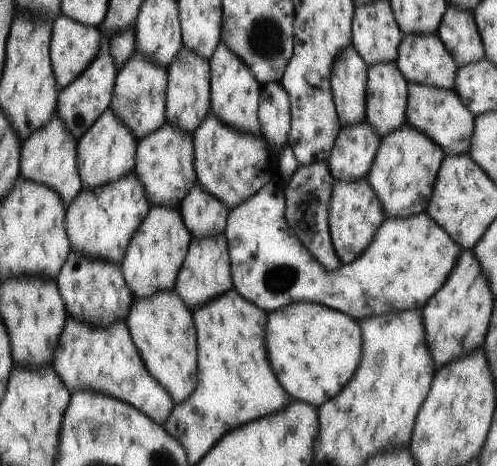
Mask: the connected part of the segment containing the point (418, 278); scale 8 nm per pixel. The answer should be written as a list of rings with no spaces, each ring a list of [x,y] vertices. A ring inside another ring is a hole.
[[[278,179],[265,184],[248,200],[234,207],[229,212],[224,236],[227,238],[230,253],[230,272],[233,287],[238,294],[257,304],[259,308],[271,312],[275,308],[287,306],[291,302],[323,303],[329,308],[341,310],[353,318],[363,318],[369,314],[383,314],[385,310],[405,310],[405,308],[421,308],[429,296],[433,296],[441,284],[446,282],[449,270],[459,258],[461,246],[426,212],[405,217],[387,217],[377,228],[371,244],[365,252],[347,265],[329,271],[325,269],[306,249],[297,237],[296,231],[286,220],[286,199],[284,185]],[[369,300],[381,300],[391,306],[369,306]]]

